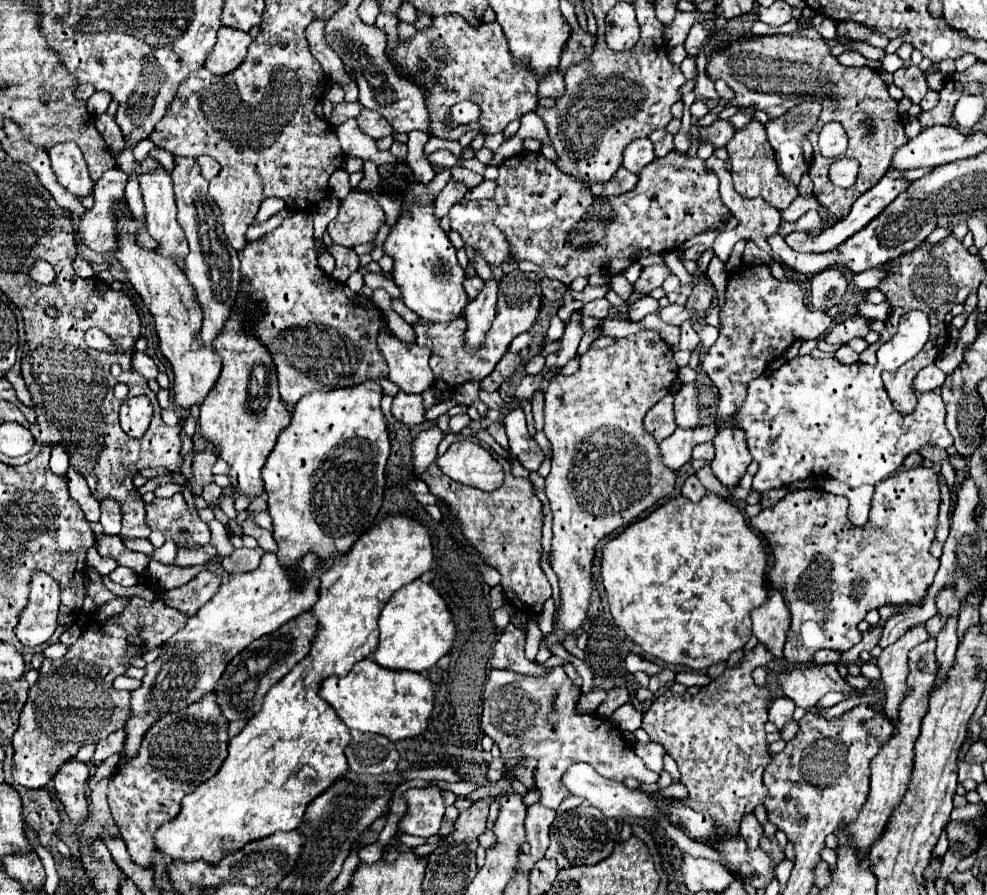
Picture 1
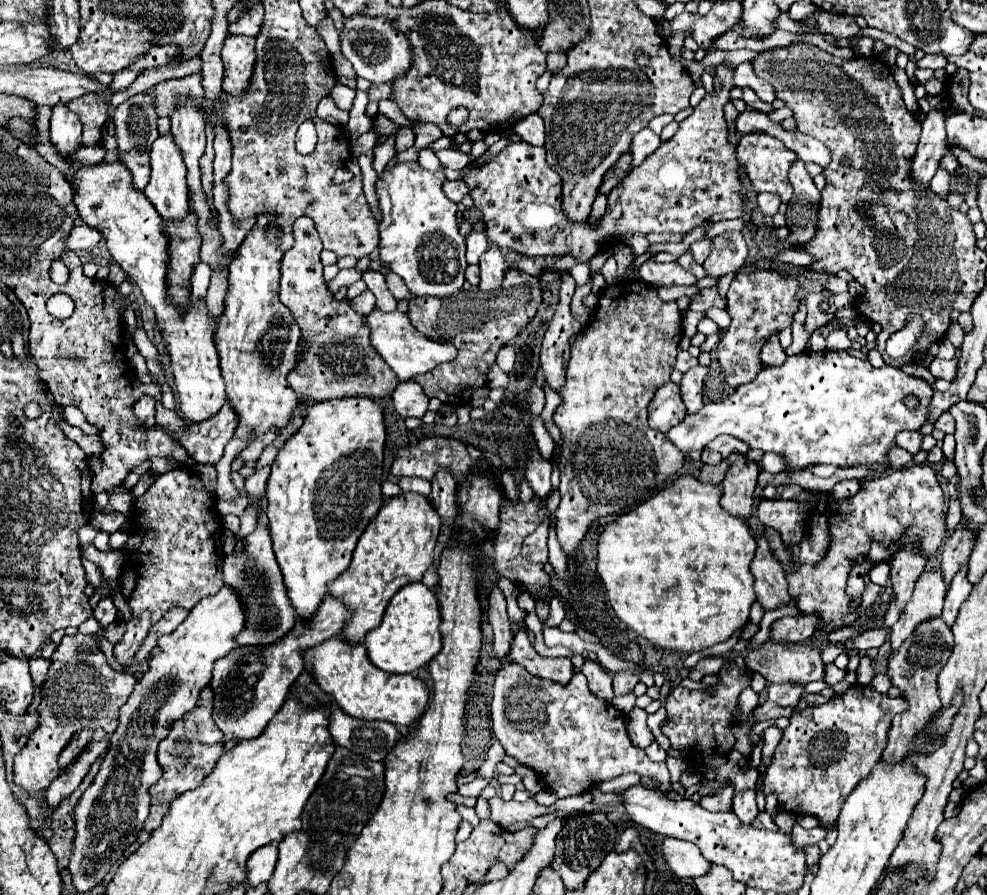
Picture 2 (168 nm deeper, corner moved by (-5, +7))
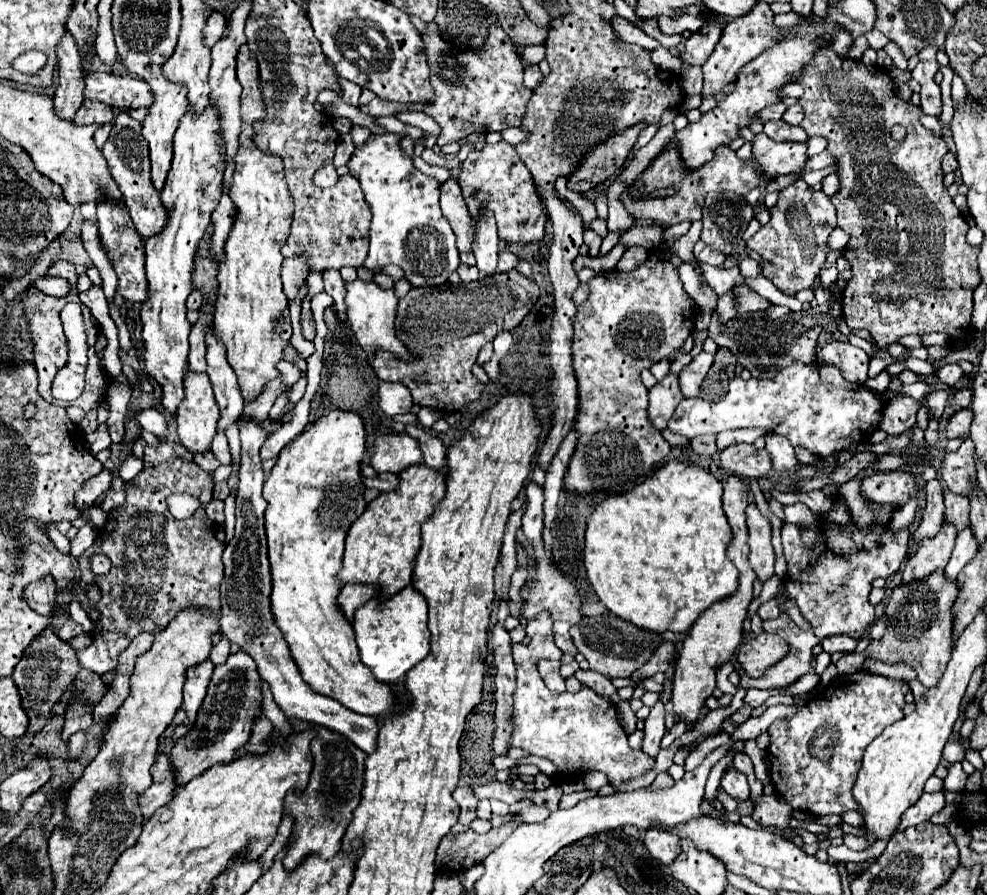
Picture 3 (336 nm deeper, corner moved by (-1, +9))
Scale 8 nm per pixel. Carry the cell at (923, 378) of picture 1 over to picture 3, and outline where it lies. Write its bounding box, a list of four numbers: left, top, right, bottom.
[935,364,963,386]

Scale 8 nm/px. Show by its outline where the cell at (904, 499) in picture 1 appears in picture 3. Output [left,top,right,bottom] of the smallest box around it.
[861,470,917,508]

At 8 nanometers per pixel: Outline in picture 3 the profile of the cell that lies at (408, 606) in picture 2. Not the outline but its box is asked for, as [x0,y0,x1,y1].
[353,586,429,682]

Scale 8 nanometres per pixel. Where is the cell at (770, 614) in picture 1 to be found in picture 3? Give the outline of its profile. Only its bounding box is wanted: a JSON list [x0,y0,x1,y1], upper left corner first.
[747,504,775,582]

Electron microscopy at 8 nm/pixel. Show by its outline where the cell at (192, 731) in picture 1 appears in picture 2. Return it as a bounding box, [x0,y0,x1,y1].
[145,686,223,832]

